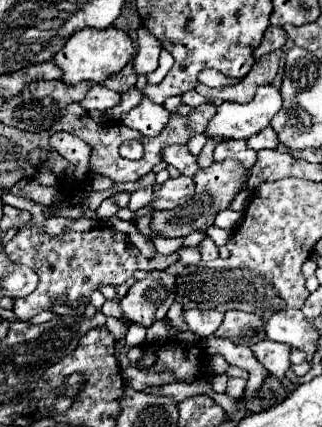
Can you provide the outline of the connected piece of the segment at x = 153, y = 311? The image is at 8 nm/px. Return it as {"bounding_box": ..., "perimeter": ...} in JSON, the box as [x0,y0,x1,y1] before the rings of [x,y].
{"bounding_box":[121,272,175,328],"perimeter":[[[151,272],[147,278],[137,280],[121,298],[123,316],[143,328],[151,328],[153,322],[163,320],[175,302],[173,278],[175,274]]]}

